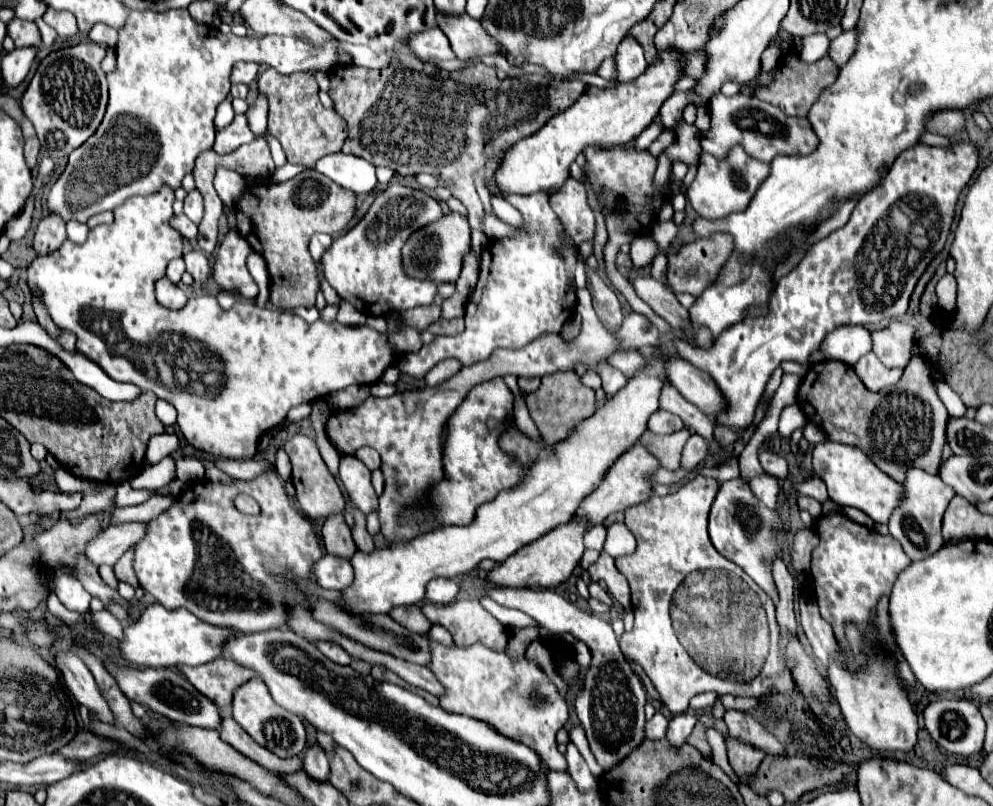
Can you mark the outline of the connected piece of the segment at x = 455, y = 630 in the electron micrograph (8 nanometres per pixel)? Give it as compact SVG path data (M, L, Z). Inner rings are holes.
M456 601L454 605L432 605L424 603L424 617L432 623L446 627L456 645L466 647L476 641L492 647L496 651L506 649L506 627L500 625L488 611L474 601Z

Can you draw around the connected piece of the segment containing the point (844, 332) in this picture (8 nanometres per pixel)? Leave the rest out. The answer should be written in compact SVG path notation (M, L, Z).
M844 325L822 341L820 349L812 353L810 363L814 361L844 361L846 365L854 365L864 353L872 351L870 331L860 325Z

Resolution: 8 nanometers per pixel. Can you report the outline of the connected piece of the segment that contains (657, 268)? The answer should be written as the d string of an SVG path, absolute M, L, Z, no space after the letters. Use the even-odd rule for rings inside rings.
M659 253L654 259L655 260L653 261L651 267L651 276L669 288L669 286L665 282L665 274L668 262L667 257L664 254Z

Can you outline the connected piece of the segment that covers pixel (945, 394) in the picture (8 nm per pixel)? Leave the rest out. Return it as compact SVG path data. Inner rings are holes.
M934 379L936 381L936 389L938 389L938 393L940 393L940 399L942 399L942 403L946 405L946 409L948 409L948 413L950 415L954 415L954 417L964 417L966 415L966 407L962 405L962 401L960 401L960 397L944 383L944 381L938 381L938 379Z

